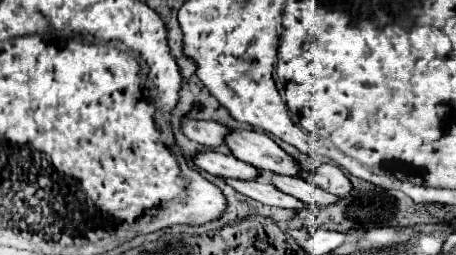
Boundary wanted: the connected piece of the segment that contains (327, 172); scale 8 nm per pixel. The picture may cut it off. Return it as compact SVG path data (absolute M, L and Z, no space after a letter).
M320 164L320 168L312 168L310 172L306 172L306 168L304 168L300 178L308 180L312 184L318 184L320 188L324 188L326 192L336 194L336 196L350 192L350 180L334 164Z

